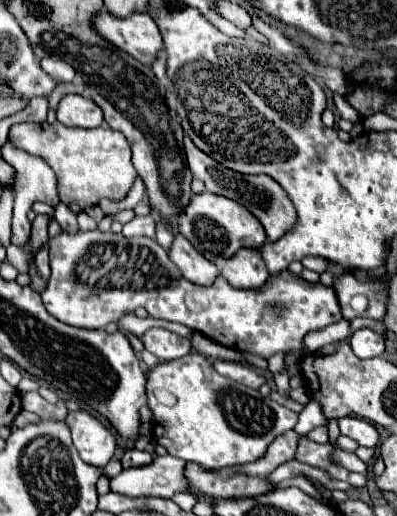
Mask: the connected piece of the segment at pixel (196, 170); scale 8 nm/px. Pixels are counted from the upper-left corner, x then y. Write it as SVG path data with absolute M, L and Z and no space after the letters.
M185 138L185 154L187 154L187 164L189 164L193 176L199 178L209 192L243 204L263 224L269 240L279 240L291 228L291 224L295 224L295 208L293 208L291 200L287 198L285 190L271 176L231 172L229 168L225 168L223 164L217 164L217 160L213 160L205 152L201 152L191 142L191 138Z

